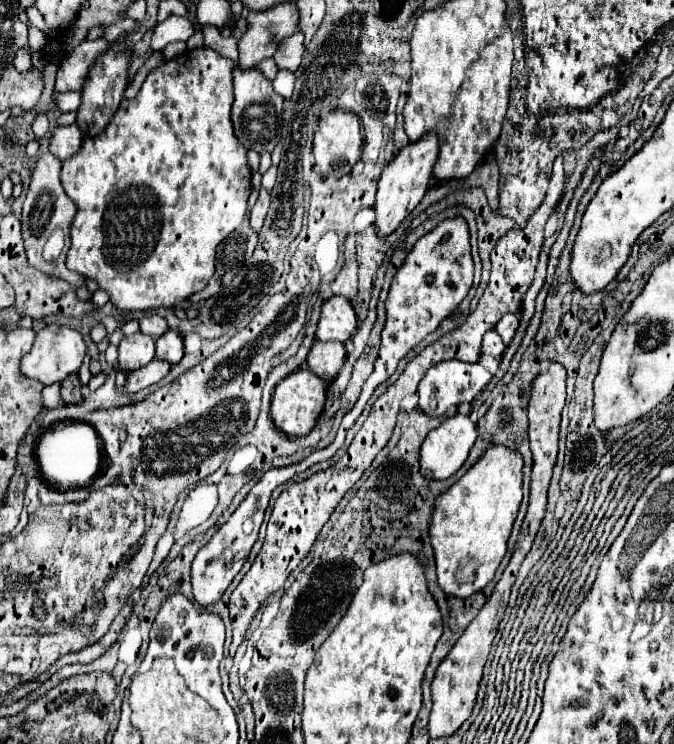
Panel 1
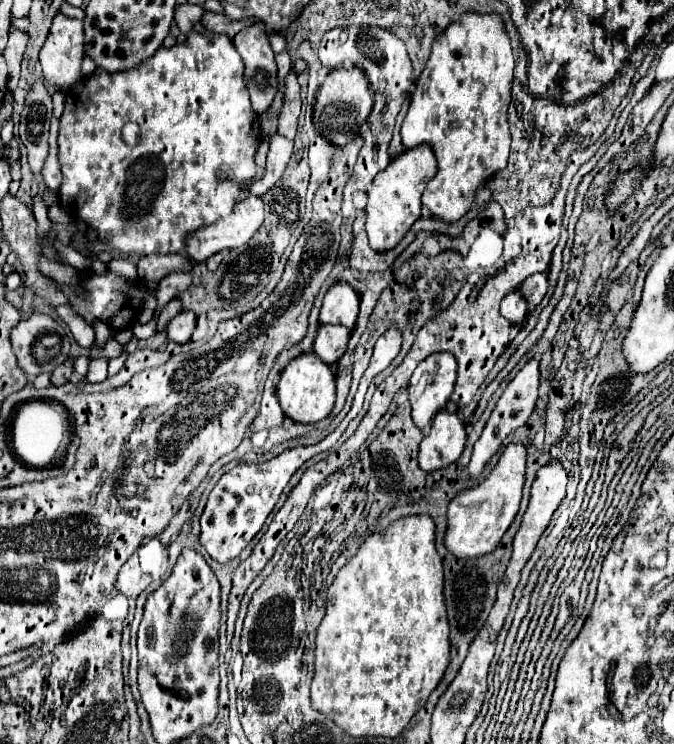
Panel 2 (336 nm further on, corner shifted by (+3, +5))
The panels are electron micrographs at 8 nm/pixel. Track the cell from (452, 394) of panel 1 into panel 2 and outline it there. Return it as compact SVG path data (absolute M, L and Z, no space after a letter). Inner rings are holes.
M449 353L427 357L409 381L411 417L419 429L427 429L437 411L445 407L457 379L457 361Z

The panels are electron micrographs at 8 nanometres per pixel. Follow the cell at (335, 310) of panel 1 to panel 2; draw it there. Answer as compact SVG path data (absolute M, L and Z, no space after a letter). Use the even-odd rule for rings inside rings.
M335 283L325 293L319 321L353 329L357 313L359 313L359 293L347 283Z

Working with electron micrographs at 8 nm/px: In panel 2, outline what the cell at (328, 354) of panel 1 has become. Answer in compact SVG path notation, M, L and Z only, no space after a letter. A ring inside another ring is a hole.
M321 325L313 343L315 353L329 365L337 363L347 349L351 331L341 325Z

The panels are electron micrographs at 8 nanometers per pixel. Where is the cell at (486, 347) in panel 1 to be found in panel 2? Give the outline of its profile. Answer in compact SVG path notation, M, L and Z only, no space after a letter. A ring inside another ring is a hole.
M519 289L507 293L505 299L501 301L501 315L505 315L505 319L509 319L511 323L523 323L527 311L529 311L529 305Z

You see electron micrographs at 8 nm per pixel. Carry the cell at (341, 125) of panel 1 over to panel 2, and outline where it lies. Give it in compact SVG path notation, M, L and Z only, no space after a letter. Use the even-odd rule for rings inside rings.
M339 67L327 75L325 83L317 91L313 107L313 123L327 141L331 141L333 145L345 145L349 143L349 139L353 139L353 135L361 133L361 125L367 121L371 107L373 107L373 91L363 69Z

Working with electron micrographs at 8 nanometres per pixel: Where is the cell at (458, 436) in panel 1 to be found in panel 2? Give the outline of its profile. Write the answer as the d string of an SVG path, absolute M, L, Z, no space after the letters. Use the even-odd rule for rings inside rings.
M441 409L431 429L419 447L419 467L427 473L443 469L459 459L465 449L465 425L463 421L445 409Z

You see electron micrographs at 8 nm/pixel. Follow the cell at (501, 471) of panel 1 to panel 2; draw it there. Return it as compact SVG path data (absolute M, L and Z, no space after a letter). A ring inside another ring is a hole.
M509 443L495 469L489 473L489 477L481 485L467 489L461 495L457 495L457 499L453 499L447 513L449 529L445 535L445 547L453 555L459 555L459 559L477 557L491 553L499 545L503 533L509 529L519 511L521 491L525 483L525 463L527 463L525 445Z

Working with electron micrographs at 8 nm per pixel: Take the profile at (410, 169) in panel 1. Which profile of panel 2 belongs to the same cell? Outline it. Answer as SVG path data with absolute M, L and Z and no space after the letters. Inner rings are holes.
M415 147L395 157L387 169L377 173L367 191L367 235L375 251L391 251L399 245L411 225L421 217L421 195L427 183L437 175L437 163L431 147Z

